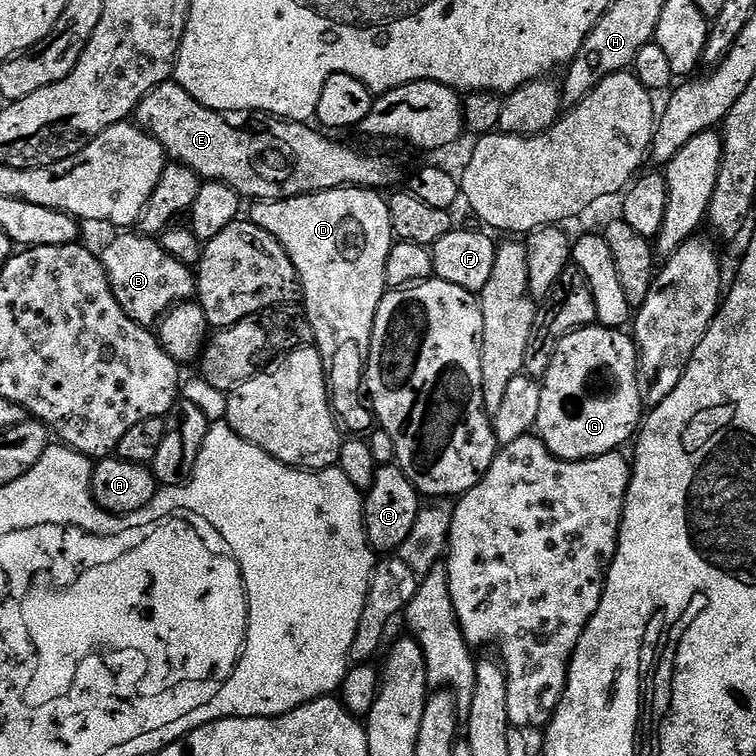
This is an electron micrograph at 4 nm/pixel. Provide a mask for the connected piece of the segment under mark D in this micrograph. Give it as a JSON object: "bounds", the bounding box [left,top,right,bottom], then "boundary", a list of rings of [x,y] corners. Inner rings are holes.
{"bounds":[251,188,394,433],"boundary":[[[335,188],[313,192],[311,196],[295,196],[292,200],[256,202],[251,207],[251,223],[269,232],[284,247],[300,276],[302,307],[314,330],[314,347],[320,351],[328,374],[333,412],[339,423],[352,431],[349,433],[371,433],[374,413],[366,403],[366,361],[372,345],[374,318],[386,291],[386,258],[390,258],[394,243],[387,199],[379,191],[367,188]]]}

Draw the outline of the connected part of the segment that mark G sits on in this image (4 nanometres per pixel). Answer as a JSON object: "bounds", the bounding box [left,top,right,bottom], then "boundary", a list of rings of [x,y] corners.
{"bounds":[534,326,646,460],"boundary":[[[589,326],[566,334],[556,345],[556,353],[540,388],[541,402],[534,432],[555,456],[563,460],[589,460],[623,449],[623,444],[637,435],[646,412],[640,354],[636,350],[635,339],[619,328]]]}

